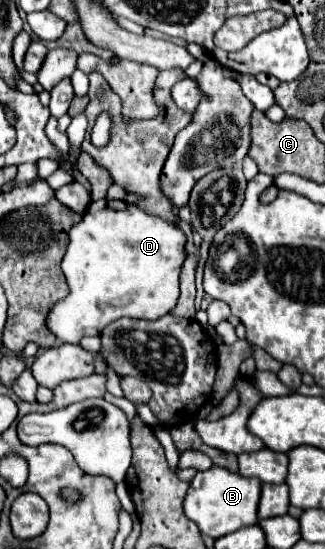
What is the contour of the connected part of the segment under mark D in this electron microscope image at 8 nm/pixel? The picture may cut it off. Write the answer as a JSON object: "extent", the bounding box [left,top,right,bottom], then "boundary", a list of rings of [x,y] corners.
{"extent":[49,199,187,343],"boundary":[[[107,199],[93,201],[83,219],[69,231],[69,247],[61,265],[69,295],[49,311],[49,329],[65,343],[79,343],[81,337],[99,335],[103,327],[121,317],[161,319],[171,313],[179,299],[179,273],[185,261],[185,243],[187,237],[183,229],[157,215],[139,211],[137,205]]]}

